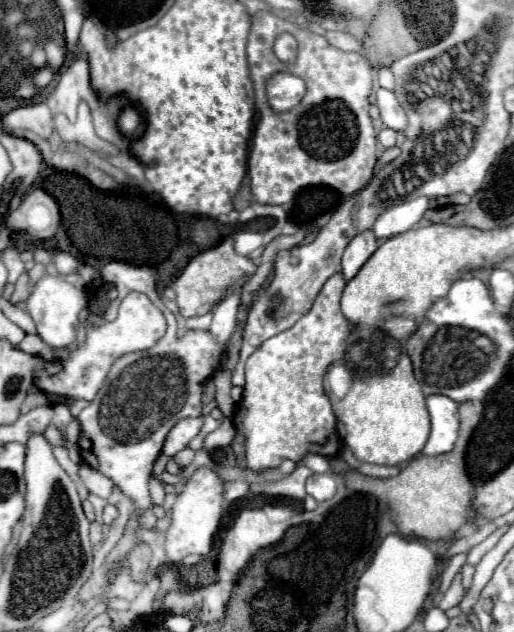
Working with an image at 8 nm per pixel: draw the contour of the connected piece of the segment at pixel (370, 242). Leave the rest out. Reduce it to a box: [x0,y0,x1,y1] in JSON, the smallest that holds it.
[343,231,377,281]

